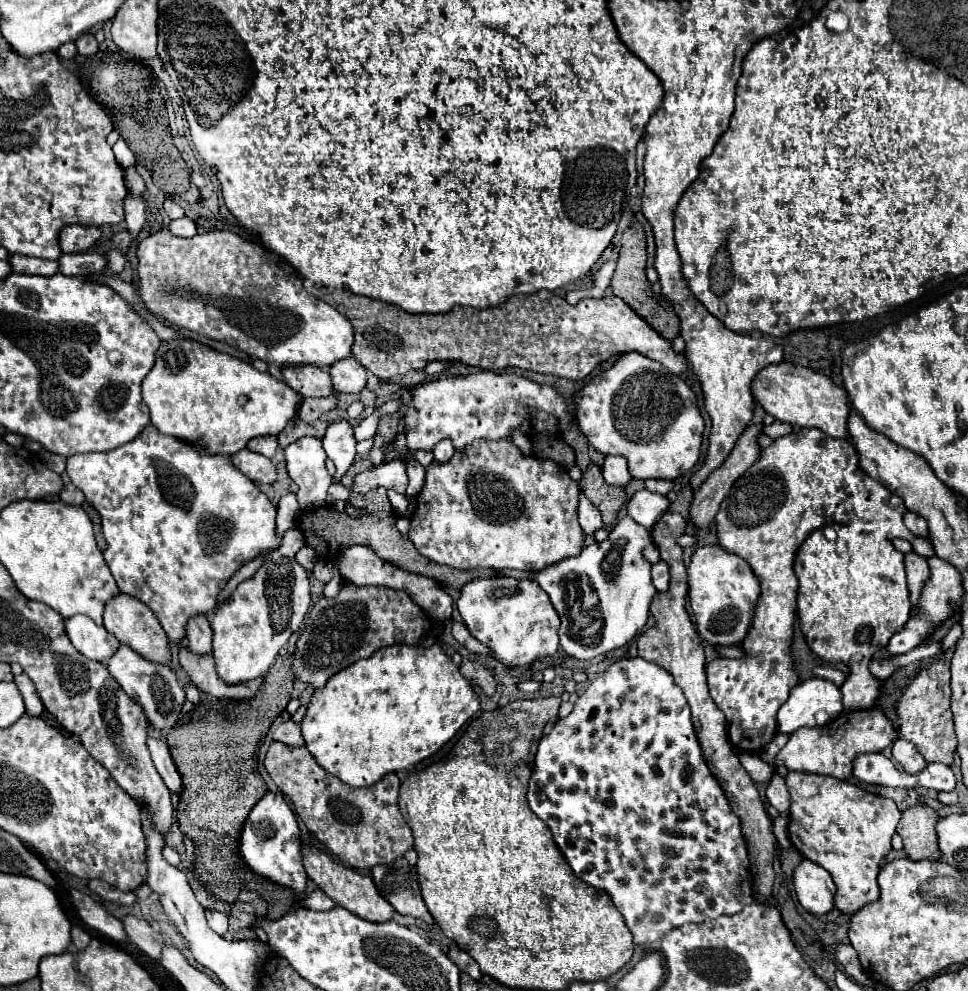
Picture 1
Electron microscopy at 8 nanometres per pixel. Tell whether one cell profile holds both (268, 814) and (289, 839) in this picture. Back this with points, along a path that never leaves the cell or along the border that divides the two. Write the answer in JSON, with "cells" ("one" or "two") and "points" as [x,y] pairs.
{"cells":"one","points":[[288,820]]}

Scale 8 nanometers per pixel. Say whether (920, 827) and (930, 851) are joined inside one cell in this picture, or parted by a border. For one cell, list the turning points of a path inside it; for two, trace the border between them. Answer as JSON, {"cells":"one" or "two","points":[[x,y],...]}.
{"cells":"one","points":[[924,839]]}

